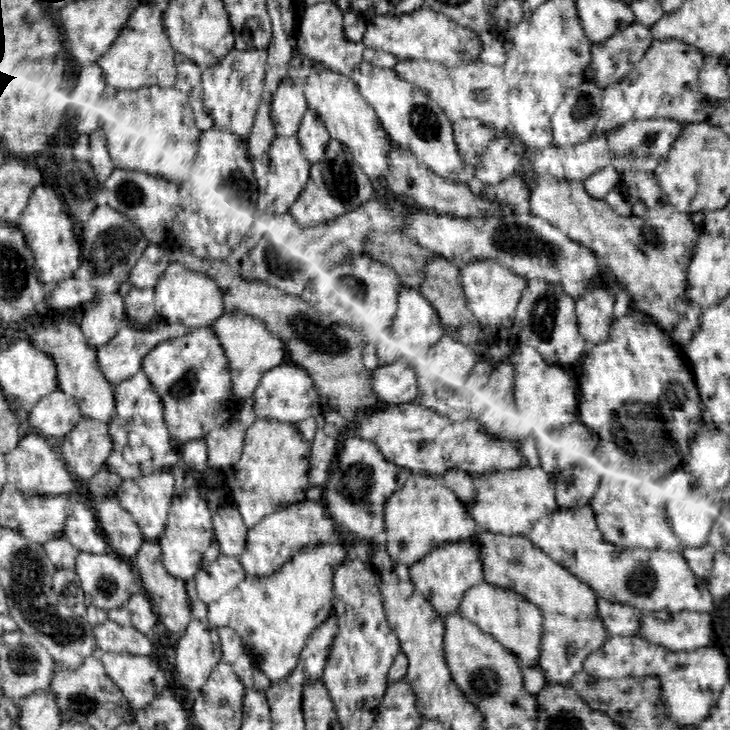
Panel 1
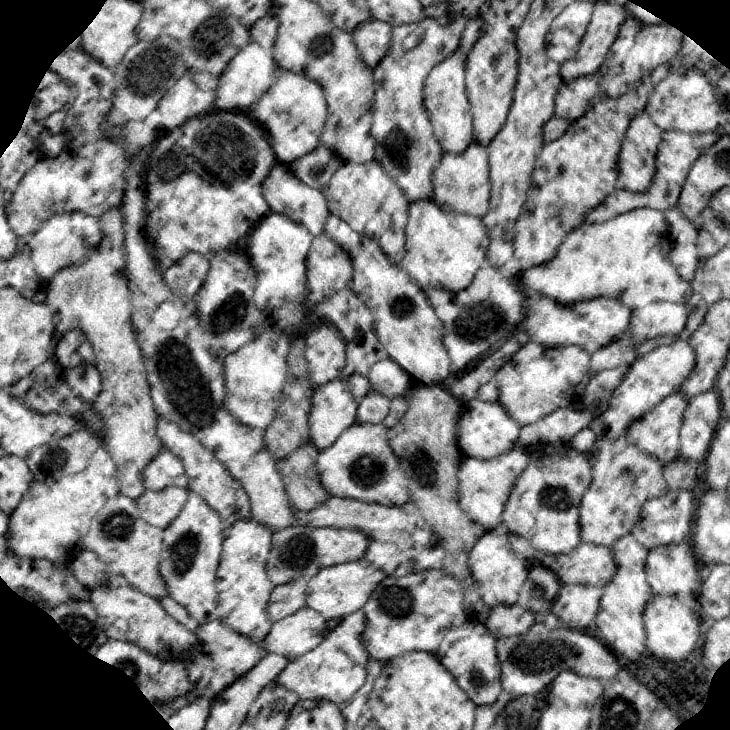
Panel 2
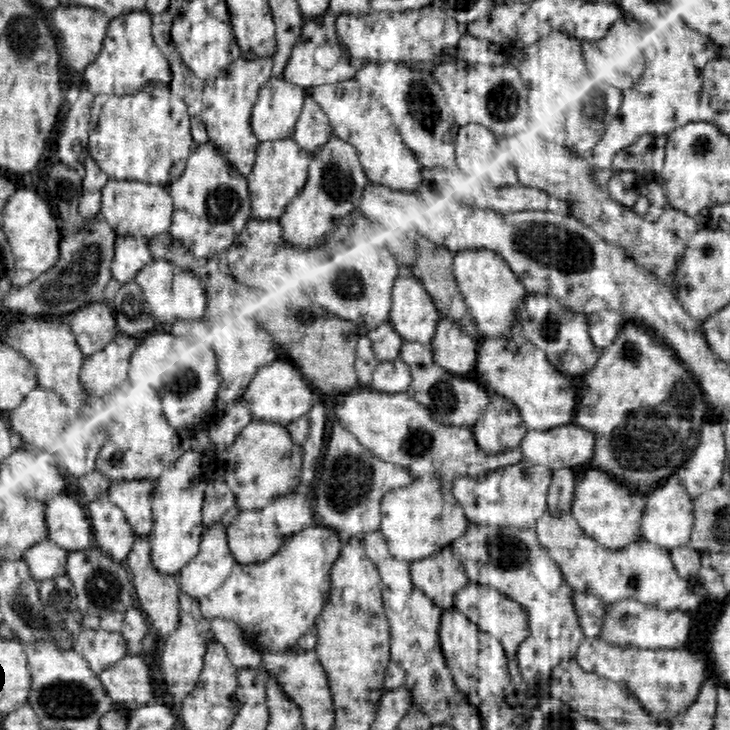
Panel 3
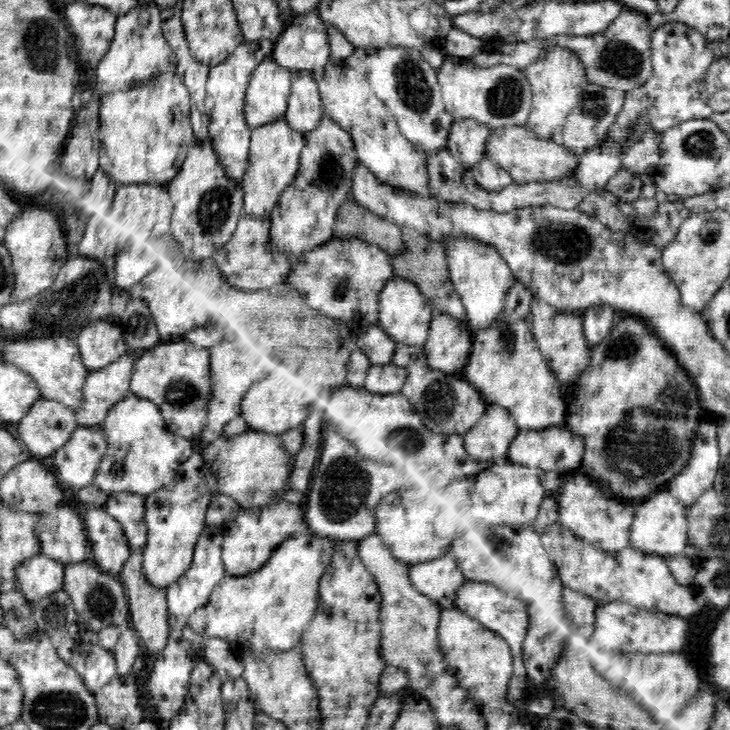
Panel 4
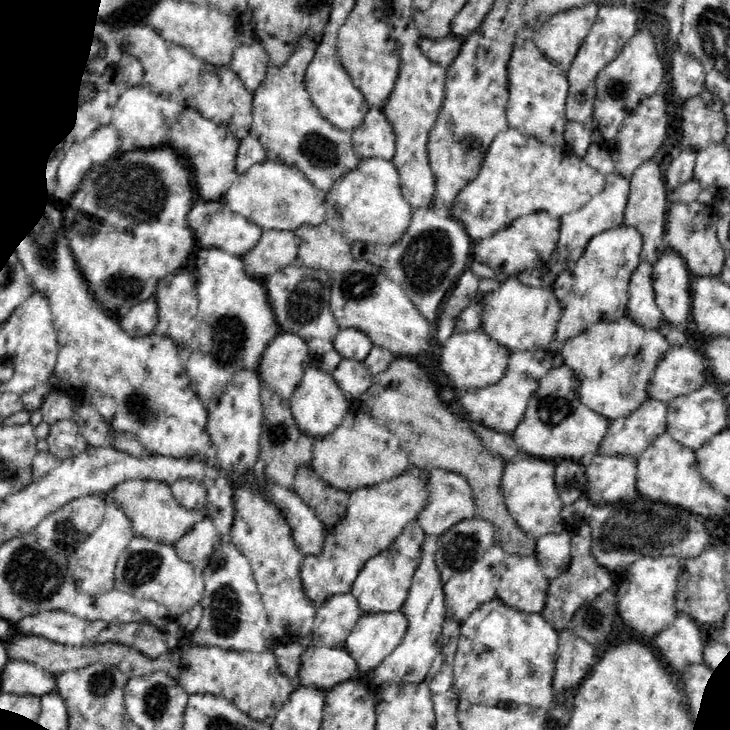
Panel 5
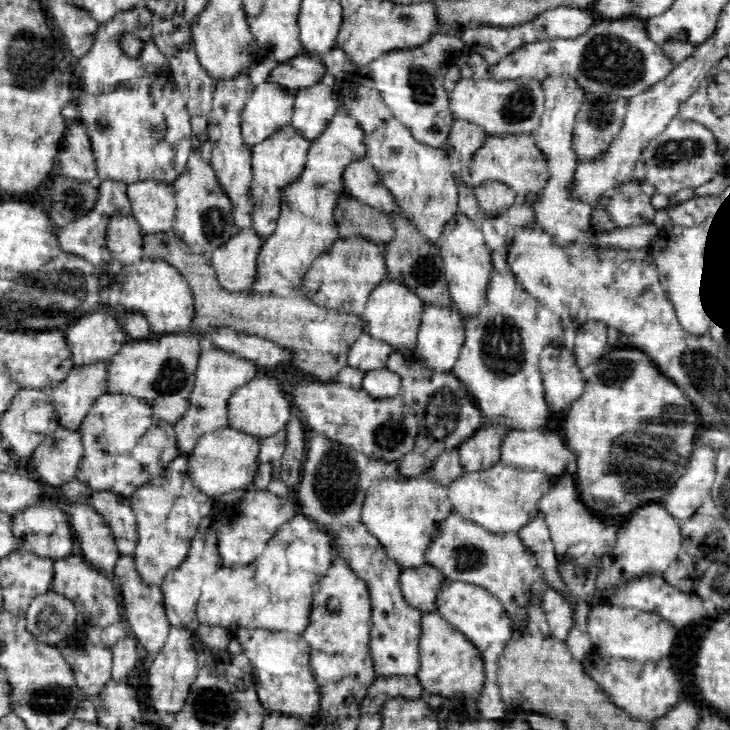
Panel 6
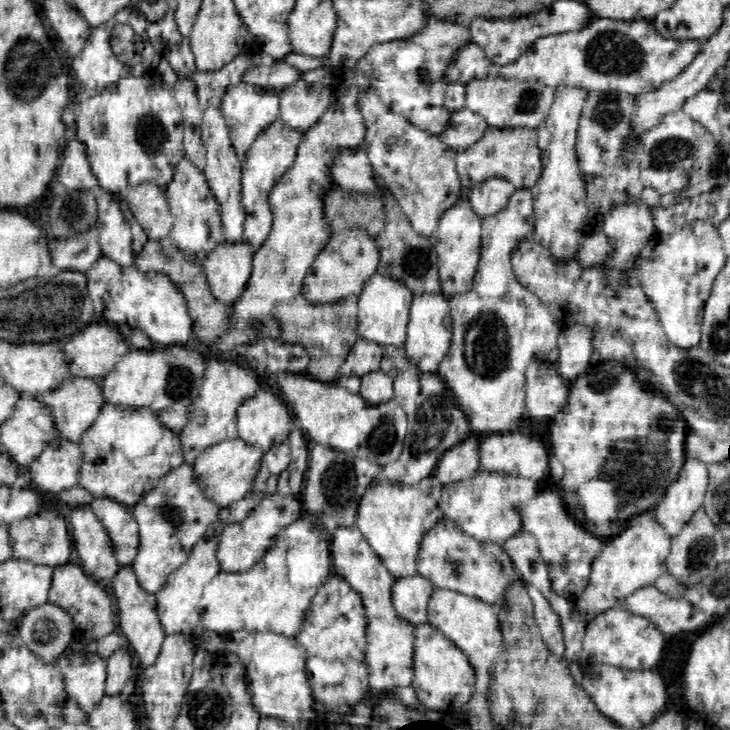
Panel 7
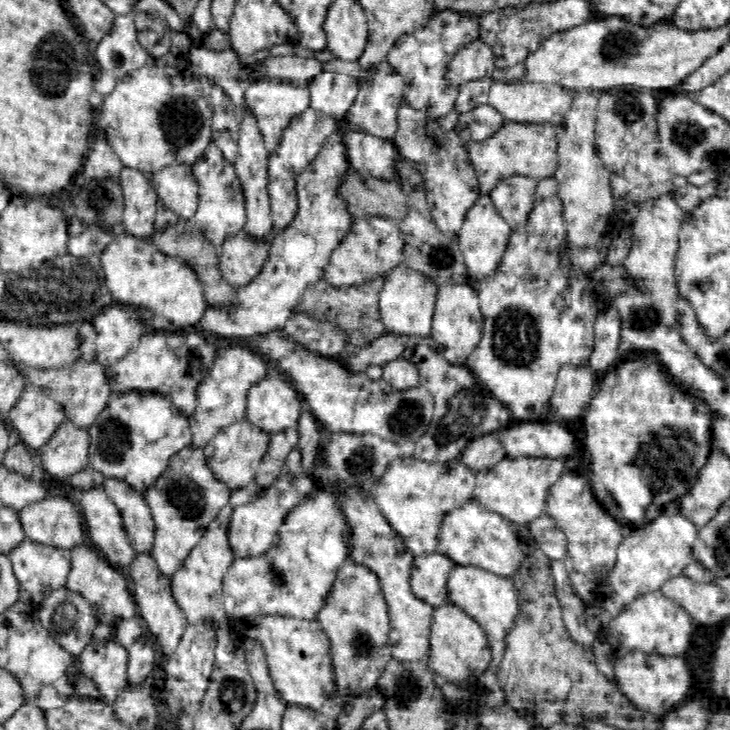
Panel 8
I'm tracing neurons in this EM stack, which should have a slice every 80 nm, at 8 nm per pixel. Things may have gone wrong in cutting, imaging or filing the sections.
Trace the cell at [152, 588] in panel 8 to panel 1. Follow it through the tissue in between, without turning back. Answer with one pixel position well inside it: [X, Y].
[169, 595]

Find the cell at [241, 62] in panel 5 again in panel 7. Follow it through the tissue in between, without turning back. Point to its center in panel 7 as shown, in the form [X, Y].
[551, 627]

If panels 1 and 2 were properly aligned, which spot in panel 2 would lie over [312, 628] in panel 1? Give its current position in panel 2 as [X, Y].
[598, 225]

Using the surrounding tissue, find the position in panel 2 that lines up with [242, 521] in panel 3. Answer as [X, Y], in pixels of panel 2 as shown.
[600, 347]

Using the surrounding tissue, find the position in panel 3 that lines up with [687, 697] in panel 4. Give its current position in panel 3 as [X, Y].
[686, 694]

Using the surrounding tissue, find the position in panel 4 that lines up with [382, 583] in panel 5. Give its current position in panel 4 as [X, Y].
[273, 153]

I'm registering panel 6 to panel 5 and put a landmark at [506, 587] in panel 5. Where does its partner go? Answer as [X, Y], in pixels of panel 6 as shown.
[162, 198]

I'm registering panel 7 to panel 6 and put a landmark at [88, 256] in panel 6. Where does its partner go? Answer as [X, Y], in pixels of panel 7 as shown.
[87, 264]

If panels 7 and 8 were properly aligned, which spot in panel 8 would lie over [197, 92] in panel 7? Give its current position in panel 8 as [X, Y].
[229, 80]

